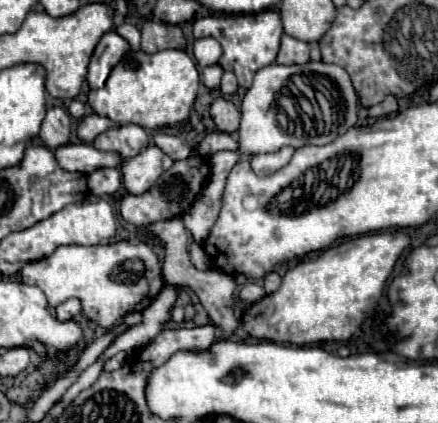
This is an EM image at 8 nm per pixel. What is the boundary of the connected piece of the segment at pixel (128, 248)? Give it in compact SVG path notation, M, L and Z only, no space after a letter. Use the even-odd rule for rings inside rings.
M117 241L117 243L93 245L93 247L81 247L81 245L59 247L53 255L27 263L21 269L21 279L27 285L39 287L47 295L49 307L57 307L69 297L81 299L83 315L95 321L97 325L101 325L103 329L111 329L127 313L143 311L145 307L149 307L149 303L165 287L161 275L161 261L153 253L153 249L143 241L135 245L129 241ZM129 259L141 259L145 263L145 275L137 283L123 283L115 279L115 267Z

